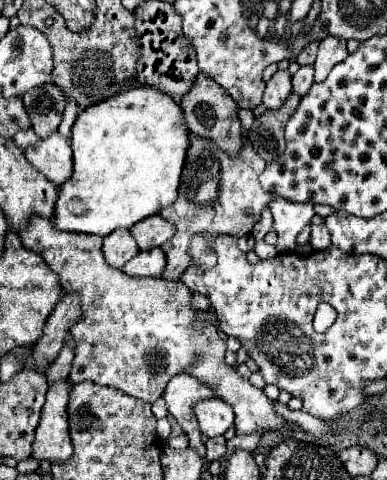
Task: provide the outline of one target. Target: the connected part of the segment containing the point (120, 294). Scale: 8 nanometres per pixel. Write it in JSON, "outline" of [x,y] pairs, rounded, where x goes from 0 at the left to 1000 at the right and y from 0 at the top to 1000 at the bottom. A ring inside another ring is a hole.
{"outline":[[[85,448],[44,485],[65,519],[101,527],[152,573],[163,615],[194,610],[209,623],[214,660],[178,685],[194,715],[194,748],[178,777],[189,798],[240,794],[395,840],[421,823],[442,785],[494,777],[530,806],[550,810],[561,831],[602,848],[612,906],[654,902],[659,894],[705,898],[731,885],[731,873],[705,856],[705,835],[581,756],[587,719],[561,681],[535,673],[519,690],[509,685],[504,673],[519,648],[494,635],[499,610],[478,590],[416,577],[333,577],[276,552],[261,527],[261,494],[147,481],[116,452]]]}

